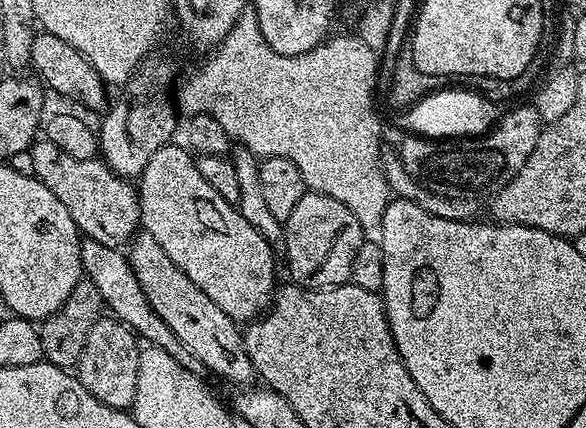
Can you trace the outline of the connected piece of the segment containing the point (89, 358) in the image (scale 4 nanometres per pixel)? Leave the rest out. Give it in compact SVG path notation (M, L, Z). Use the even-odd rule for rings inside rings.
M103 315L95 327L91 327L91 335L87 335L83 355L75 366L75 376L87 391L91 391L91 395L95 395L95 399L99 399L99 403L128 410L135 399L135 383L139 383L140 354L137 334L116 317Z

